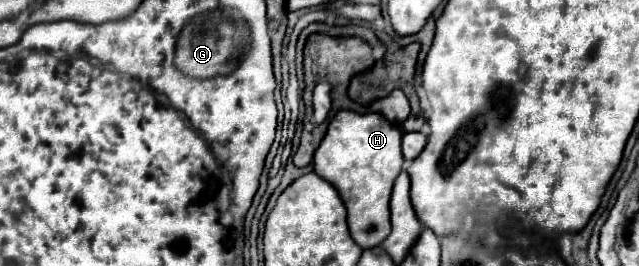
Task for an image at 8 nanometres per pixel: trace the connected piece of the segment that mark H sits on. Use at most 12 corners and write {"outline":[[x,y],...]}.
{"outline":[[337,112],[315,174],[339,192],[351,238],[377,248],[405,166],[403,132]]}

